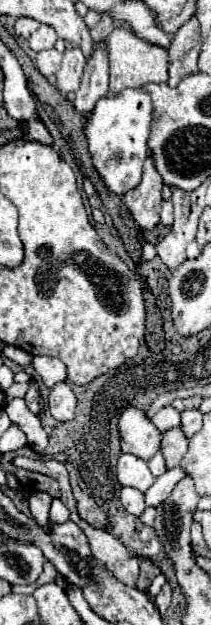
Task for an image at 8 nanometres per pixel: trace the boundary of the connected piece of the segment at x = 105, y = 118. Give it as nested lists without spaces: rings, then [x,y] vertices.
[[[128,88],[120,94],[108,94],[100,98],[94,110],[88,114],[84,124],[84,134],[88,140],[88,150],[92,162],[104,180],[104,184],[118,196],[140,184],[142,166],[148,156],[148,136],[152,124],[152,104],[144,88]]]

